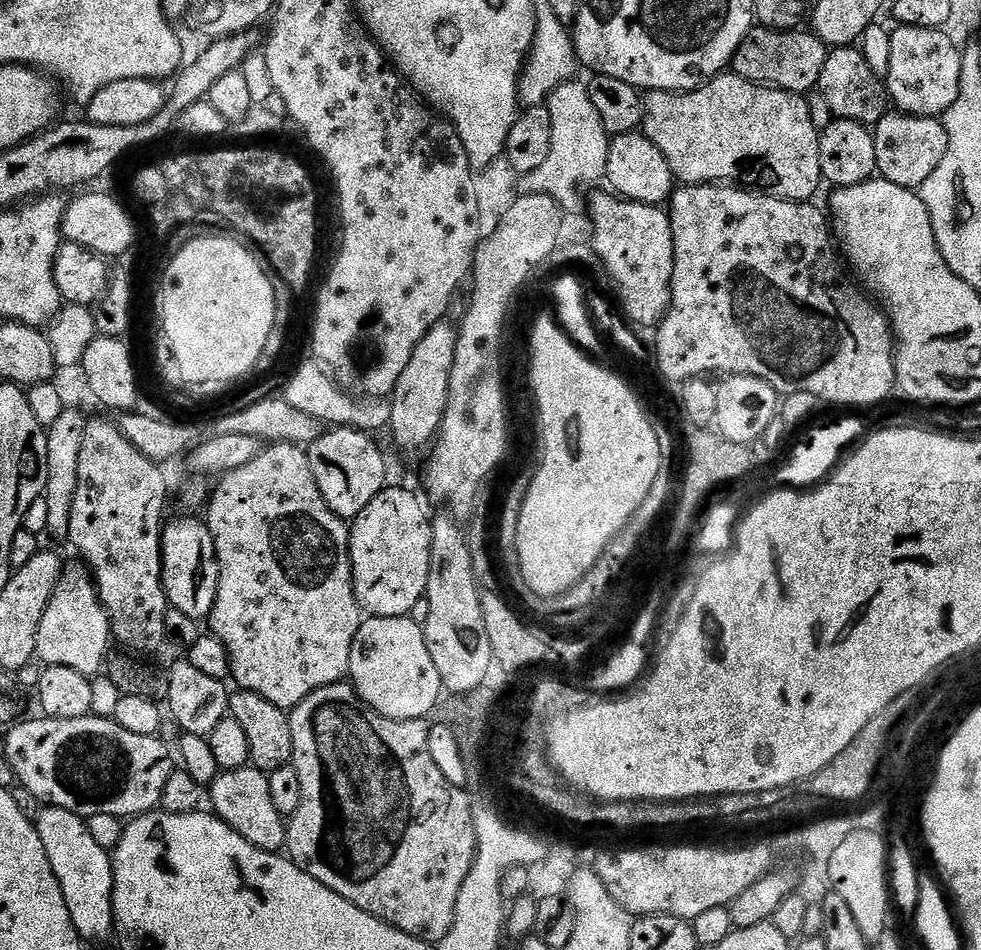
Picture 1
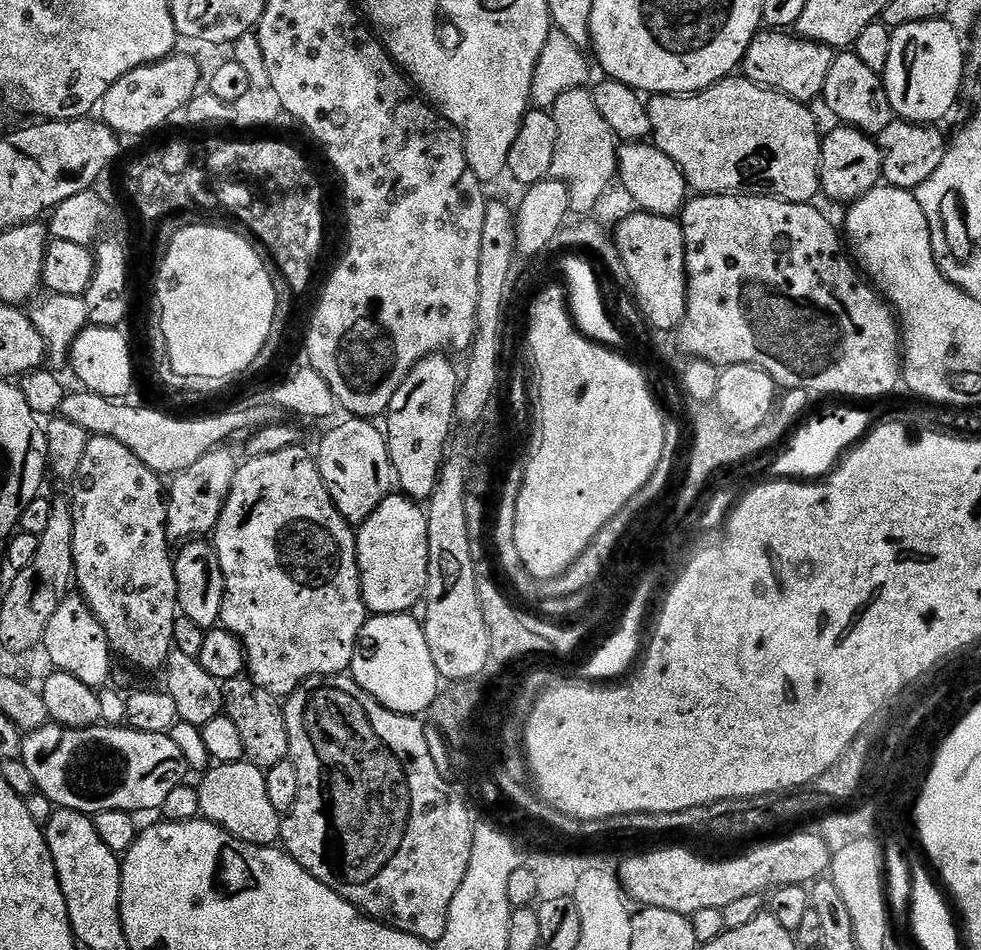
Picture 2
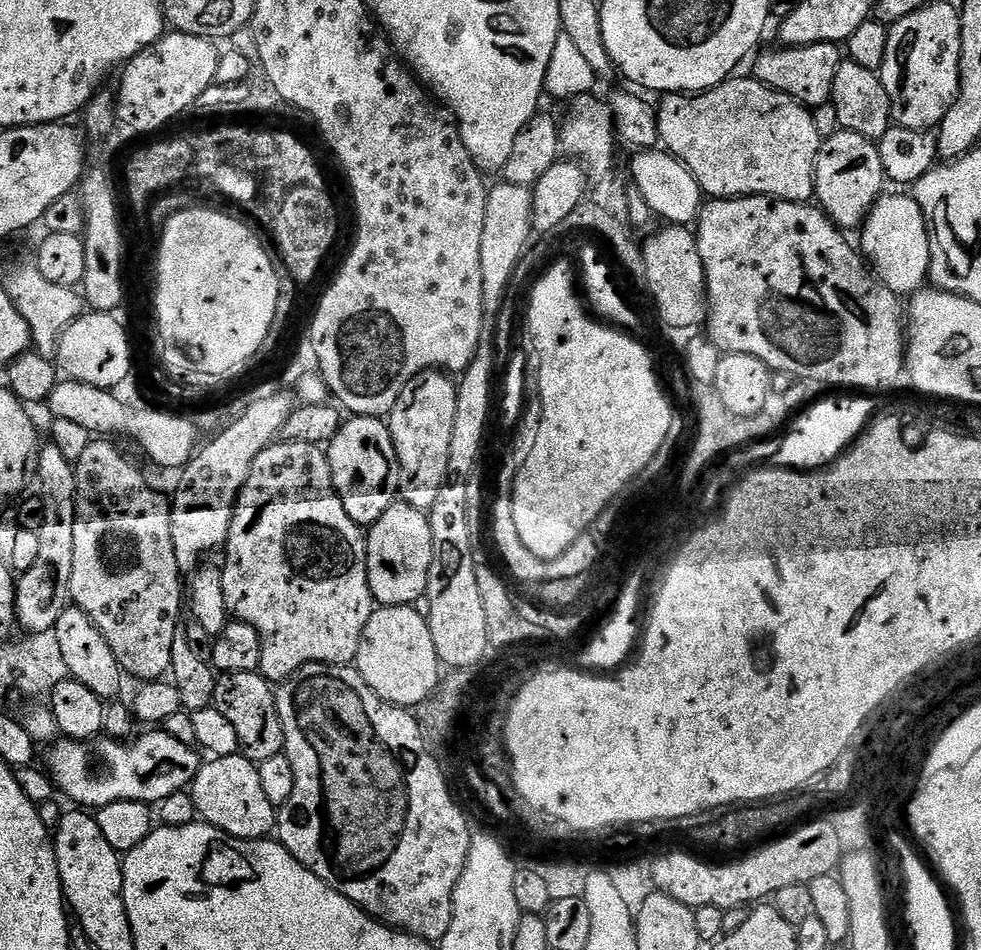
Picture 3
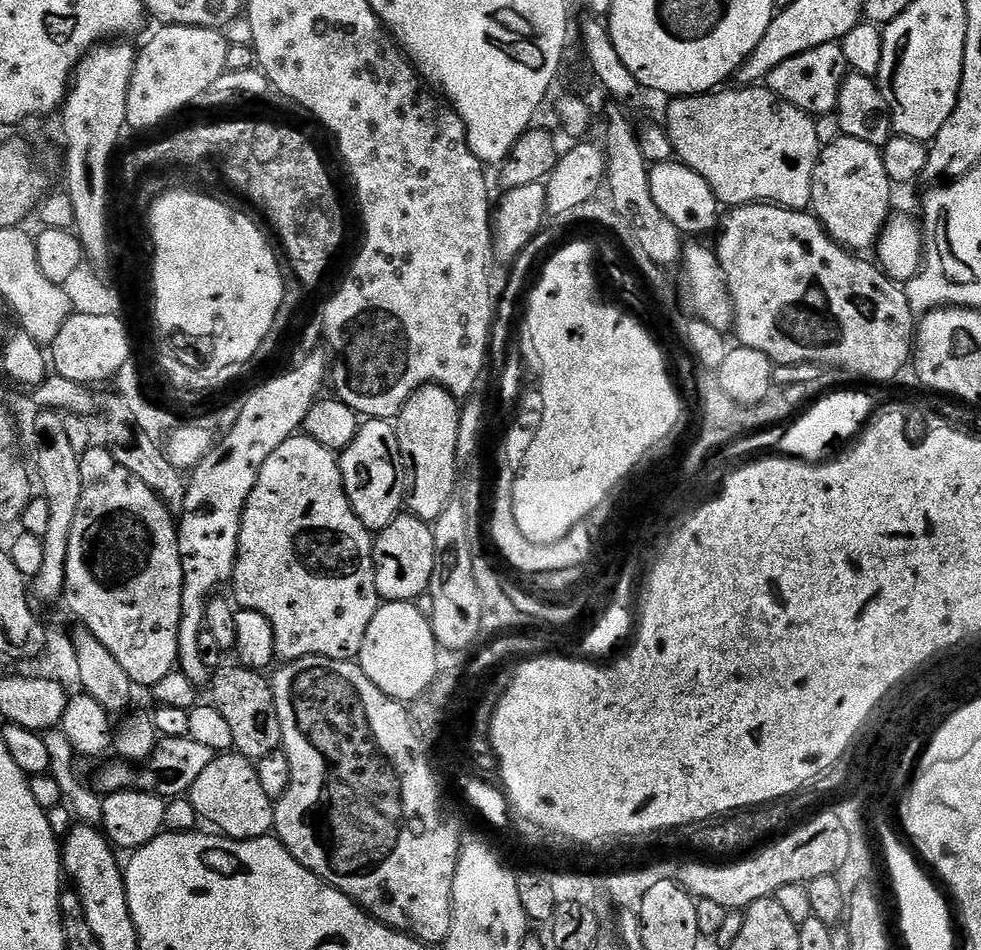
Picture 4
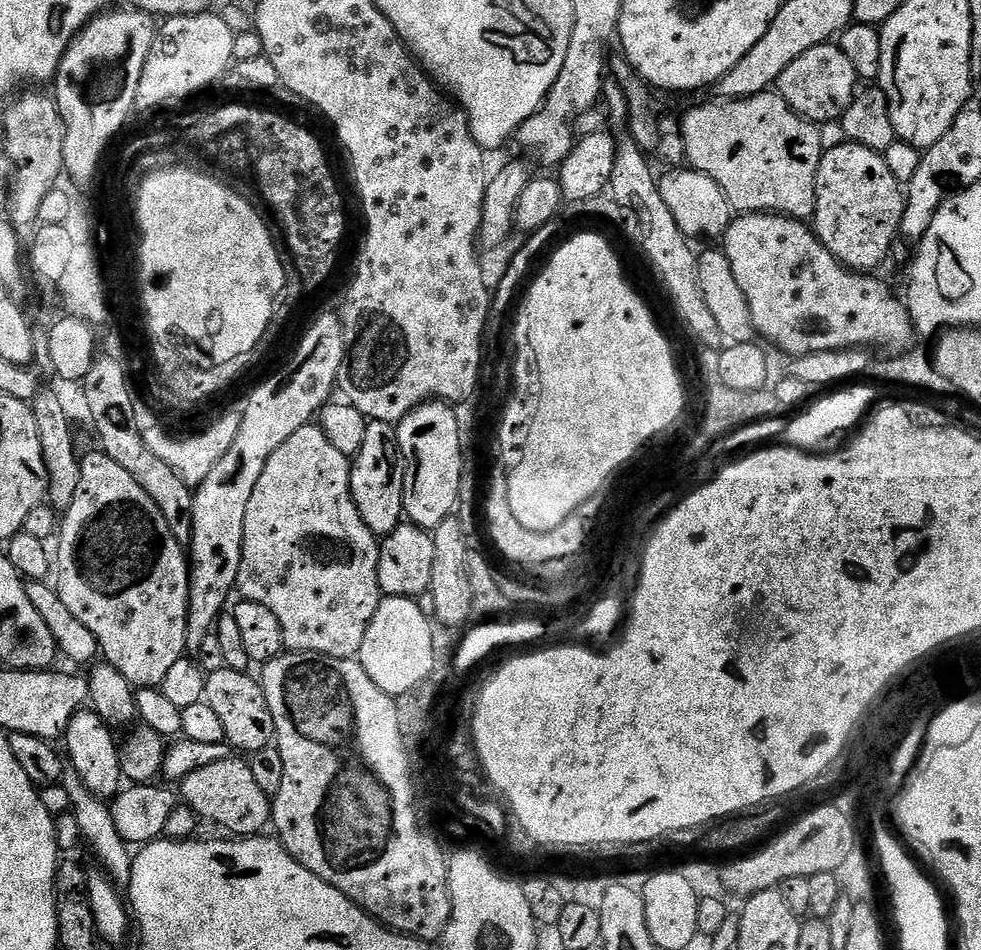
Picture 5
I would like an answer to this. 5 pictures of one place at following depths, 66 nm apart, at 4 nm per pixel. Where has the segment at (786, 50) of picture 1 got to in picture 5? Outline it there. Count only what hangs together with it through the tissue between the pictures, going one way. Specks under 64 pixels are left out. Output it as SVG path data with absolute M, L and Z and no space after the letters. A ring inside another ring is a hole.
M839 43L819 44L794 58L774 85L778 95L804 120L817 126L841 121L858 95L858 77L853 64L842 54Z

